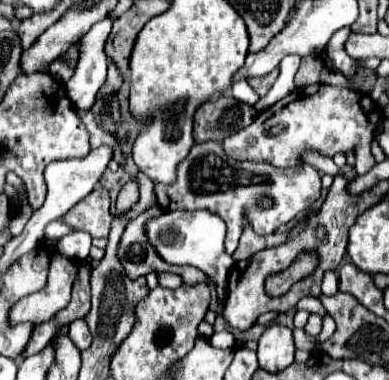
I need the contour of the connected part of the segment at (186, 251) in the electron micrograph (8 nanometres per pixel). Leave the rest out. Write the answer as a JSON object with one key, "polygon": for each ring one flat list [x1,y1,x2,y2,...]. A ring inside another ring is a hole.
{"polygon":[[175,210,175,212,165,212,157,218,147,220,147,240,151,240,151,246,167,264,177,264,177,266,195,266,209,274,215,284,217,284,217,296,225,298,225,288,227,288,227,276,235,260,225,252,223,240,225,240,225,222,207,212,185,212,185,210]]}

